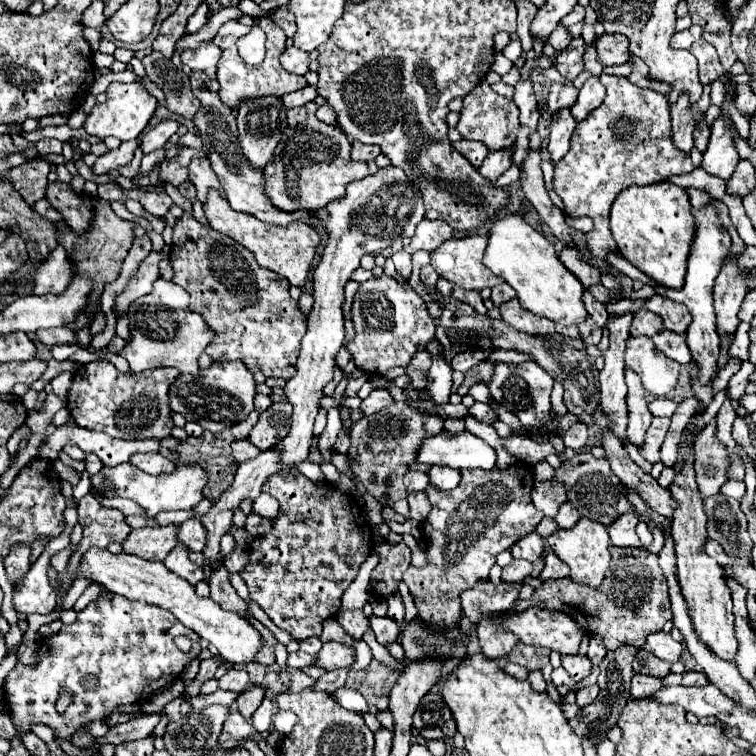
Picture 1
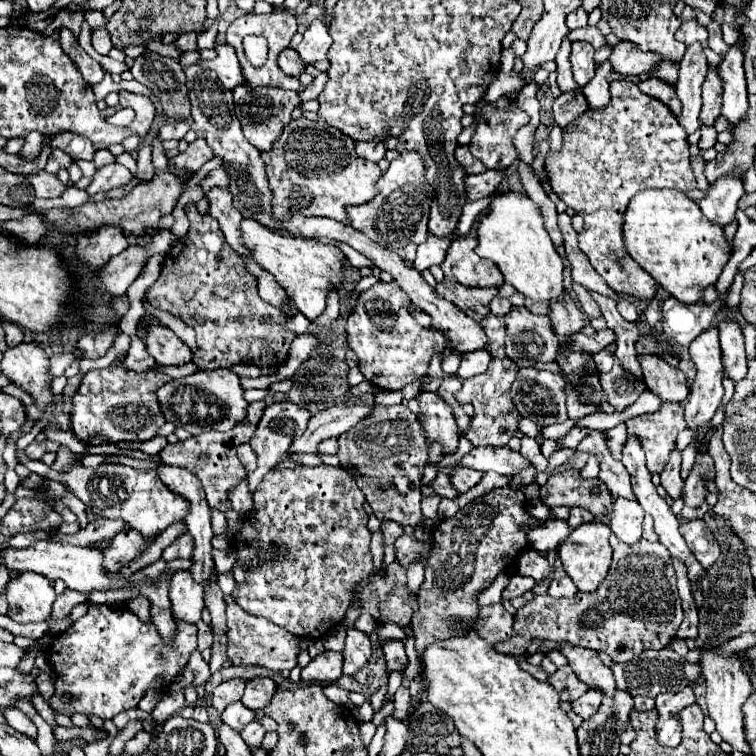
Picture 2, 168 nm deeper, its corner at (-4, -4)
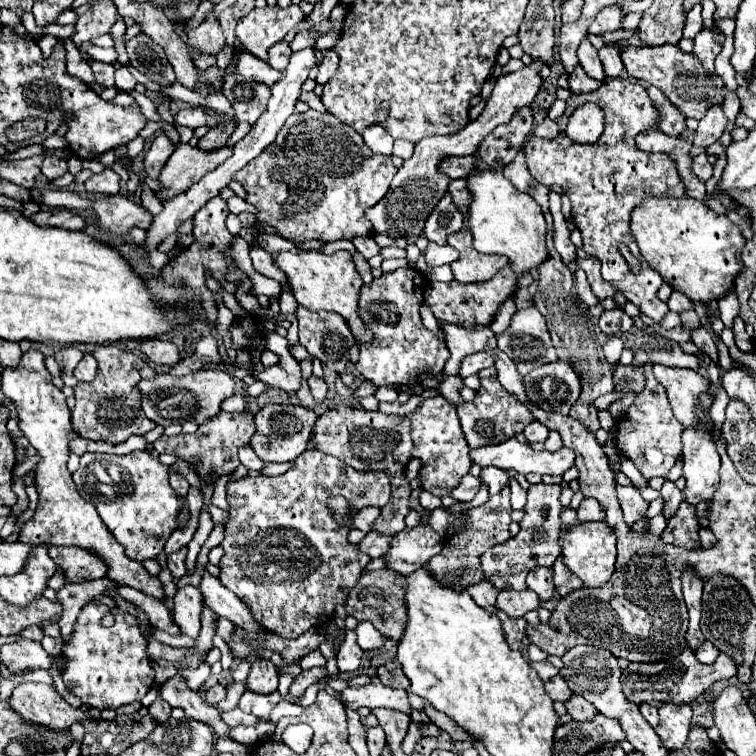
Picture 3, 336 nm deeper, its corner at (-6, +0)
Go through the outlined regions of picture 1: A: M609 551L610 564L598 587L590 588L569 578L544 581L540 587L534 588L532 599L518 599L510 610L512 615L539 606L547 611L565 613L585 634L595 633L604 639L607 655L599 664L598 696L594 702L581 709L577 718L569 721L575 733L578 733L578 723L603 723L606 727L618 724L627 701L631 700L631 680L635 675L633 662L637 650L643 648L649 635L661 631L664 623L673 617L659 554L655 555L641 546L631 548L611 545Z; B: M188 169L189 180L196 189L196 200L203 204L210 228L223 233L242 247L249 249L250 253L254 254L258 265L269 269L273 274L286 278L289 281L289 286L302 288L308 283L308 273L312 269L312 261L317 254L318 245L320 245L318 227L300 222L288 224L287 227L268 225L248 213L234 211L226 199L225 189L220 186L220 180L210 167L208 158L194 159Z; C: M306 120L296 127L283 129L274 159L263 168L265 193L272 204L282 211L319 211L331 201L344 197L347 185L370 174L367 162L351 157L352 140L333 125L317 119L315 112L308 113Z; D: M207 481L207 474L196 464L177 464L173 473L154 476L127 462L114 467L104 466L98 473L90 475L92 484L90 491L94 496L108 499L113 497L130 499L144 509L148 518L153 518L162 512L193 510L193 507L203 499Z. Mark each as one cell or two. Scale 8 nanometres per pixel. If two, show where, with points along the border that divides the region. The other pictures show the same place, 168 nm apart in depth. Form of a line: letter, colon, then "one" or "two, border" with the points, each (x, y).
A: two, border (637, 649), (631, 645), (623, 645), (607, 653)
B: two, border (225, 199), (212, 188), (208, 192), (205, 204)
C: one
D: one

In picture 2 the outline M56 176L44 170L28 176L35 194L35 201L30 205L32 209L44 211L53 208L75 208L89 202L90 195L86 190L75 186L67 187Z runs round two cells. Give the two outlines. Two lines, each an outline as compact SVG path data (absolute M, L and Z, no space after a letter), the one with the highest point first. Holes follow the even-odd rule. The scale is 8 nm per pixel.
M40 170L36 174L28 176L28 181L34 188L35 197L41 199L58 198L66 191L67 186L58 180L56 174L50 174L47 171Z
M67 187L66 191L58 198L53 199L41 199L40 197L34 198L33 204L30 205L32 209L38 211L49 210L53 208L75 208L83 205L83 203L89 202L90 195L86 190L78 189L77 187Z

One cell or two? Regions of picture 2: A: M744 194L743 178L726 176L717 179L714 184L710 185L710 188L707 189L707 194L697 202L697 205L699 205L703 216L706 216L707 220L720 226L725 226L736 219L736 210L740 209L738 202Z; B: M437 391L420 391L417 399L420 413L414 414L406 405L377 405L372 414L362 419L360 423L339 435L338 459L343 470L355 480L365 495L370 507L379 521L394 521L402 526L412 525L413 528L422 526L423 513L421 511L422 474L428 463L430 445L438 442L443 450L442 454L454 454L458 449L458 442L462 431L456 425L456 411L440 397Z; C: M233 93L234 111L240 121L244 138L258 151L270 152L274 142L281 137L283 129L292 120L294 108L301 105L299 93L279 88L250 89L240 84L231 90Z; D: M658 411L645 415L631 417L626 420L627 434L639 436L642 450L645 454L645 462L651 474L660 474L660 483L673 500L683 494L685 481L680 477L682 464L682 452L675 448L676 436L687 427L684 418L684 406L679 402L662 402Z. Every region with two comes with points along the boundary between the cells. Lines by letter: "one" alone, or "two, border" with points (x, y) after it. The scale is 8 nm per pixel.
A: one
B: two, border (418, 415), (417, 418), (421, 429), (430, 444)
C: one
D: two, border (674, 448), (668, 453), (660, 473)

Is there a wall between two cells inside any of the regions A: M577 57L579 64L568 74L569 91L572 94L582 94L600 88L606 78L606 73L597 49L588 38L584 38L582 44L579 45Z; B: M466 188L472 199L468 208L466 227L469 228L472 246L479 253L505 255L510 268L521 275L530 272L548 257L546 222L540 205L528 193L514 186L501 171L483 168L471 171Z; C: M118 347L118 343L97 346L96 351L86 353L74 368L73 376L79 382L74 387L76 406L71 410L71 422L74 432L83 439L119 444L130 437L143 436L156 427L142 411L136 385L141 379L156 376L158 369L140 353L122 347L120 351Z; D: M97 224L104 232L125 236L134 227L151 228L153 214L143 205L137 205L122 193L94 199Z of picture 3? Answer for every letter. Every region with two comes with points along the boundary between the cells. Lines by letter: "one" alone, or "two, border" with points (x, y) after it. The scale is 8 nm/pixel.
A: two, border (579, 64), (589, 76), (601, 82)
B: one
C: two, border (92, 354), (96, 361), (95, 375), (89, 381), (79, 381)
D: one

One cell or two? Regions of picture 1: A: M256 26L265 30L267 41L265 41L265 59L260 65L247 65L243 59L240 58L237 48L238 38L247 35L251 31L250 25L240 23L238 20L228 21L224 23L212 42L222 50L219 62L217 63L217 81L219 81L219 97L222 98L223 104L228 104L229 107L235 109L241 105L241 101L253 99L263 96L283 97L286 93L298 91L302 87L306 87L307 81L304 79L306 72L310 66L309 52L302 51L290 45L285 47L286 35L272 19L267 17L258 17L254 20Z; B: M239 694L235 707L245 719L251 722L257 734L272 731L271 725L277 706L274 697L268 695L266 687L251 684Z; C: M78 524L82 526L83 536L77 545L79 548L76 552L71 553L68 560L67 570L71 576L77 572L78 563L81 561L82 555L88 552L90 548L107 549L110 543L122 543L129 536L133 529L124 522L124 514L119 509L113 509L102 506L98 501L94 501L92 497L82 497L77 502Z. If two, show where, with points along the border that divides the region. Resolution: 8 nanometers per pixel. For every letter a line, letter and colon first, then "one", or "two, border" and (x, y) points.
A: two, border (285, 47), (278, 57), (279, 62), (290, 72), (302, 76)
B: two, border (267, 695), (263, 697), (253, 711), (250, 718), (251, 721)
C: one

